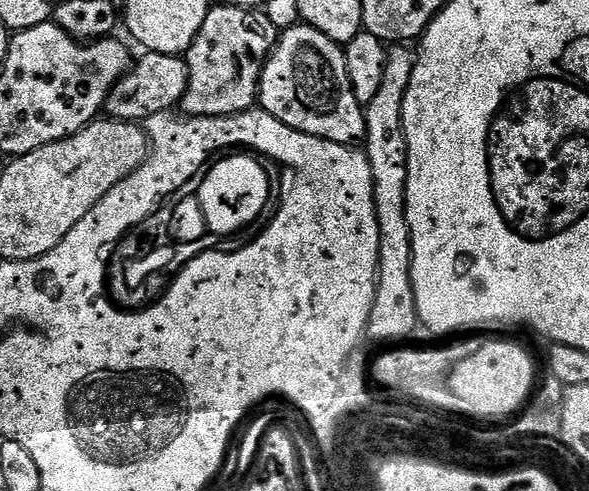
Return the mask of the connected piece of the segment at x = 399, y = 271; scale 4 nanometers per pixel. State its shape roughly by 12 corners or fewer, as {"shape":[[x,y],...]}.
{"shape":[[389,47],[364,108],[380,273],[367,335],[418,328],[402,106],[415,65]]}

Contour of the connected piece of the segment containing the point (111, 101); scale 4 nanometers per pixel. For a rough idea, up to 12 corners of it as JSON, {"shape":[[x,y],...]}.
{"shape":[[145,51],[109,94],[111,119],[175,109],[187,59]]}

